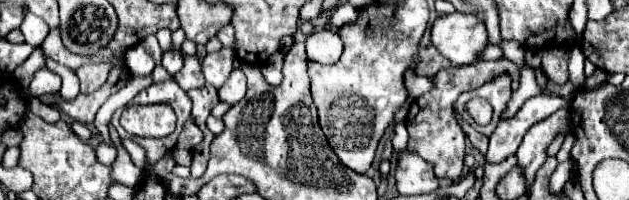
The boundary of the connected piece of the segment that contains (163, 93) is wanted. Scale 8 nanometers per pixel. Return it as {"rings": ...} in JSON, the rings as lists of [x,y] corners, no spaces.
{"rings":[[[168,79],[162,83],[152,83],[130,101],[130,105],[154,105],[154,103],[166,103],[174,109],[178,117],[178,125],[176,125],[176,135],[178,135],[184,127],[184,121],[190,117],[190,109],[192,109],[192,101],[186,95],[186,91],[182,91],[174,79]]]}

